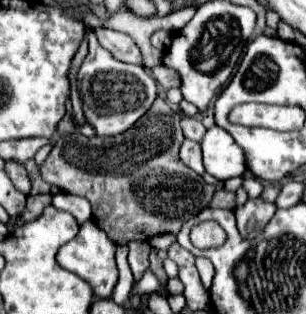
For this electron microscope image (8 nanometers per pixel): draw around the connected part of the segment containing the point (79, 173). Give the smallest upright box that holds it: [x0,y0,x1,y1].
[41,98,215,244]

